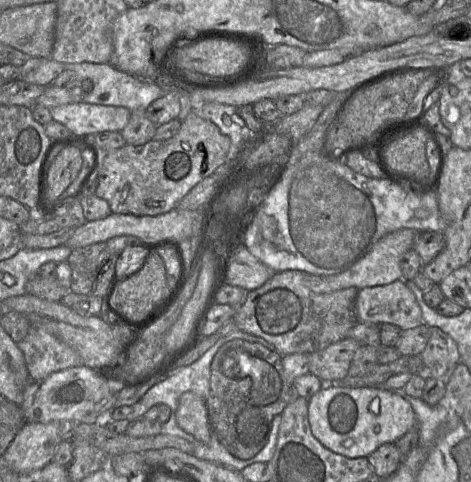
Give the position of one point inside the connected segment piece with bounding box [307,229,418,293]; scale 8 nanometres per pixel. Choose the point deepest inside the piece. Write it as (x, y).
(380, 266)

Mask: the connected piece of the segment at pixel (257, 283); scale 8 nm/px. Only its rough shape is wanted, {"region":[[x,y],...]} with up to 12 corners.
{"region":[[242,244],[226,284],[251,291],[274,273]]}

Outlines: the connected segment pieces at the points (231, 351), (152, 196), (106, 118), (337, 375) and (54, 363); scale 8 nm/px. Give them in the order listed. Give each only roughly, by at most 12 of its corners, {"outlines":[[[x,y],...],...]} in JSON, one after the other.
{"outlines":[[[219,348],[206,406],[231,455],[253,458],[300,397],[282,356]],[[188,114],[173,137],[103,152],[112,213],[165,214],[229,161],[230,139]],[[68,103],[50,108],[52,118],[79,138],[121,132],[125,107]],[[345,338],[309,354],[323,382],[347,377],[361,345]],[[31,323],[16,344],[30,381],[84,365],[72,347]]]}

